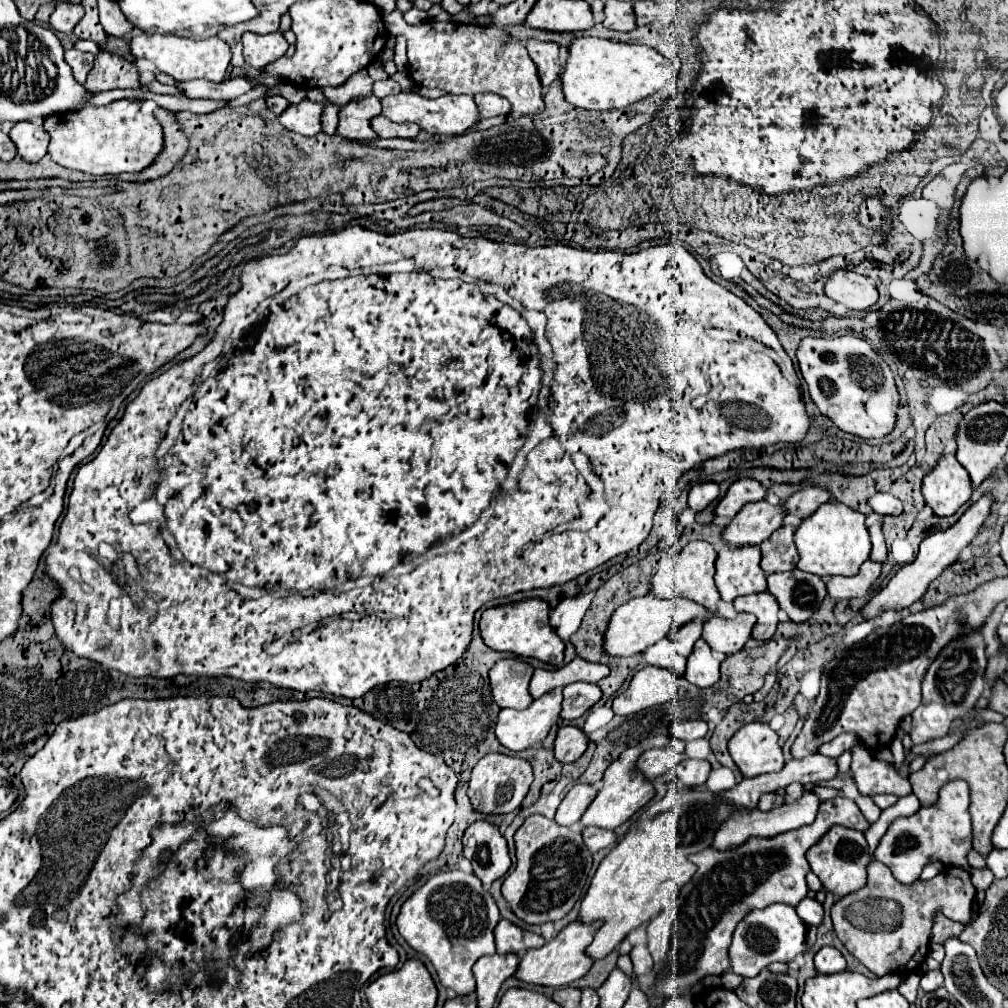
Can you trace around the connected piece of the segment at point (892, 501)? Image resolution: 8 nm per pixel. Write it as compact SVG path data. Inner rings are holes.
M877 492L875 496L871 496L867 500L867 504L877 512L877 514L901 514L903 512L903 506L901 506L901 500L887 494L887 492Z

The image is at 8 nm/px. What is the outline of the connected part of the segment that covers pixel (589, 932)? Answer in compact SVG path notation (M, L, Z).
M573 920L545 946L541 946L537 950L527 950L521 964L519 964L519 970L515 972L515 976L523 982L539 984L539 986L567 986L567 984L575 982L577 978L585 976L595 962L587 954L587 944L593 942L595 930L599 926L601 926L601 920L593 920L589 924L585 924L581 920Z

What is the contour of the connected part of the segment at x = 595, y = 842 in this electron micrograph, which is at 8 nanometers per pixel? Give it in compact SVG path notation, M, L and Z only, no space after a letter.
M589 826L583 830L583 842L585 842L587 850L593 854L593 852L599 852L599 850L615 844L615 834L611 830L601 830L601 828Z

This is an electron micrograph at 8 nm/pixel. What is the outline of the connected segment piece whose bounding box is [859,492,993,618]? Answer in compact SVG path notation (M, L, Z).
M987 492L987 494L983 494L977 502L973 502L973 504L965 510L965 514L959 518L959 522L957 522L955 526L951 526L949 530L943 530L943 532L929 534L929 536L921 542L915 560L909 562L909 564L905 564L905 566L901 566L901 568L897 570L897 574L889 580L889 584L887 584L883 590L879 590L879 592L859 610L859 614L865 616L865 618L875 618L875 616L879 616L879 614L883 614L883 612L887 612L887 610L897 610L897 612L899 612L899 610L903 610L903 608L909 608L909 606L915 604L917 600L921 600L921 598L925 596L929 584L931 584L935 578L939 578L945 568L949 568L953 562L957 562L957 558L959 558L959 554L963 552L963 548L967 548L967 546L971 544L971 540L977 536L977 532L983 528L985 520L987 520L989 514L991 514L991 504L993 504L993 494Z

